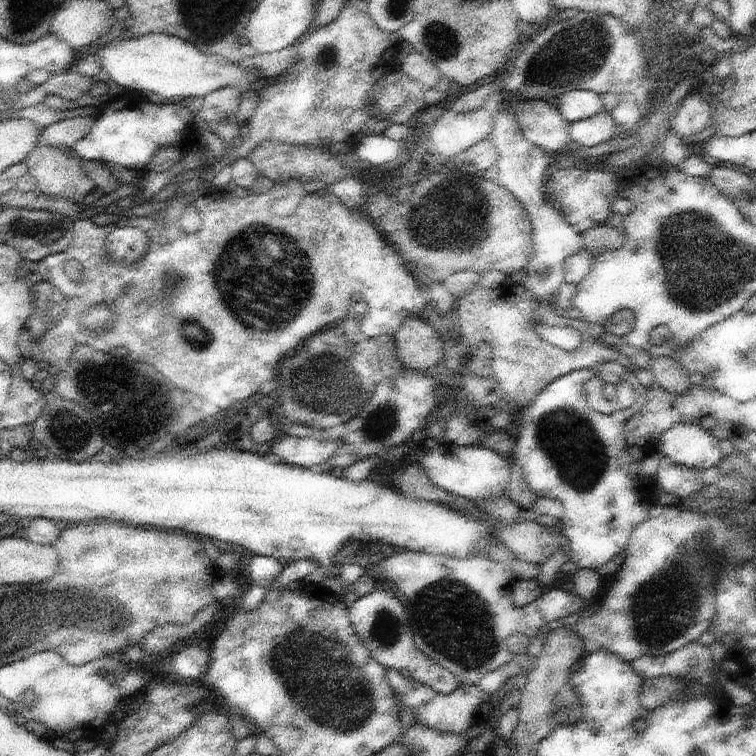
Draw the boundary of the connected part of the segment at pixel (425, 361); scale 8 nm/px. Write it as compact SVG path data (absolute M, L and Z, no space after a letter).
M418 315L403 319L400 328L393 334L398 350L398 360L404 364L408 371L430 371L431 368L442 364L445 352L443 344L445 336L440 334L434 326L430 326L426 320Z

